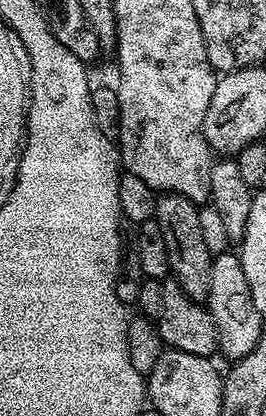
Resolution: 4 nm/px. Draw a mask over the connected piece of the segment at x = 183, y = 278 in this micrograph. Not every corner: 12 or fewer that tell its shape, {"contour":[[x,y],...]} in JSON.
{"contour":[[162,194],[154,218],[173,281],[205,304],[214,255],[199,203]]}

